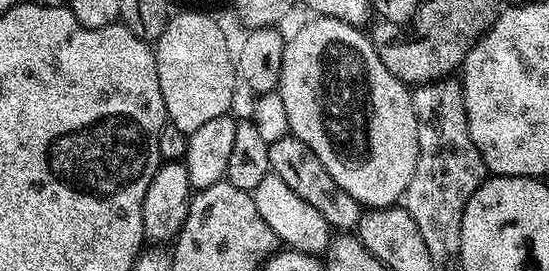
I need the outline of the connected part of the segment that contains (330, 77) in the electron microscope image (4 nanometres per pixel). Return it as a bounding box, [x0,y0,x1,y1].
[276,17,418,208]

